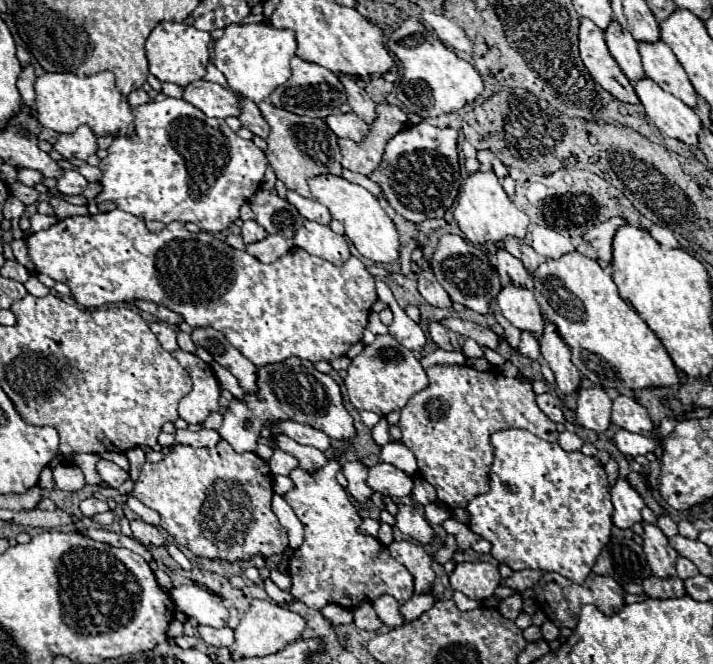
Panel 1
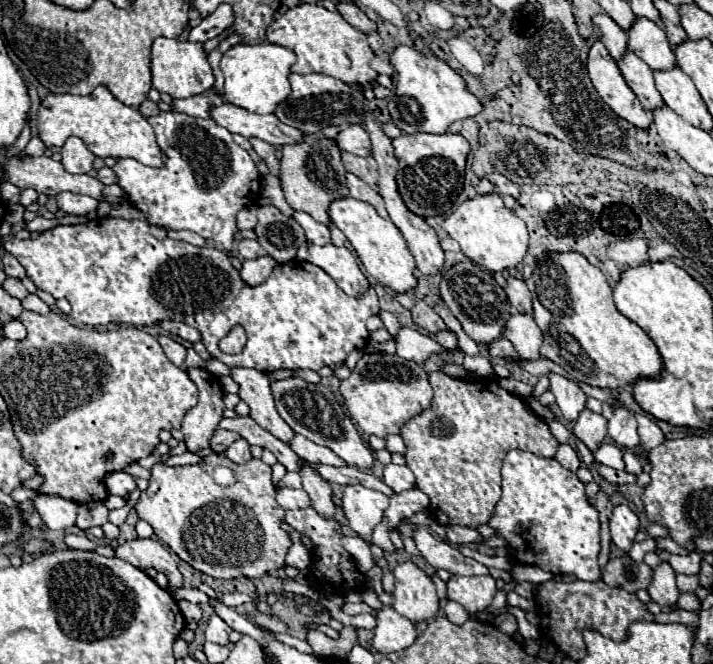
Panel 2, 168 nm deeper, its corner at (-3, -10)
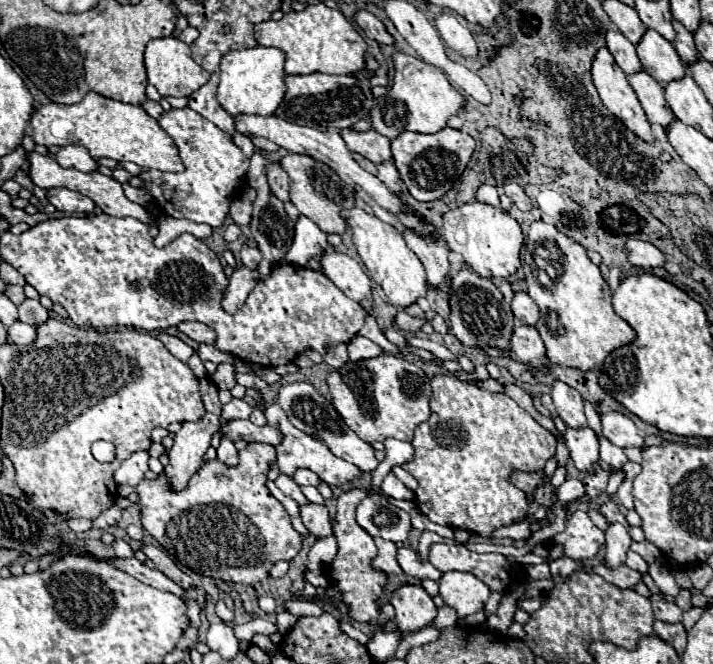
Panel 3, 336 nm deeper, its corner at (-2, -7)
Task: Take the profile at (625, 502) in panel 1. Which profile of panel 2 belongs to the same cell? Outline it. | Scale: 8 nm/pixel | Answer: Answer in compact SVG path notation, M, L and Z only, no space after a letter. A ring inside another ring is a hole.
M620 504L614 508L610 520L610 534L612 534L612 542L620 548L620 550L630 550L634 536L640 528L640 520L636 516L636 512L628 506L628 504Z

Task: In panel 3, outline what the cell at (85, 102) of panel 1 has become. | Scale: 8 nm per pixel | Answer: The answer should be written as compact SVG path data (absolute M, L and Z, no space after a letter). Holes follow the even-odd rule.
M89 91L83 97L83 101L75 105L47 103L41 109L37 109L31 117L31 137L37 145L45 145L45 147L81 145L95 159L109 157L117 161L133 161L147 169L173 171L173 173L181 173L185 169L173 139L161 129L161 125L153 117L149 117L143 111L143 107L113 101L93 91Z

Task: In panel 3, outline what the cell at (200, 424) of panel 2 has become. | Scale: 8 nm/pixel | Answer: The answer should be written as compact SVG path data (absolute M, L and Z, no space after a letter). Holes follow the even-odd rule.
M201 379L201 397L207 409L207 415L199 421L199 423L183 423L183 427L175 433L175 443L171 447L171 451L167 453L169 463L163 467L163 473L167 475L171 489L175 491L183 491L189 483L189 479L193 477L193 473L197 473L203 467L203 455L211 445L211 435L221 427L221 401L217 397L217 387L211 379Z

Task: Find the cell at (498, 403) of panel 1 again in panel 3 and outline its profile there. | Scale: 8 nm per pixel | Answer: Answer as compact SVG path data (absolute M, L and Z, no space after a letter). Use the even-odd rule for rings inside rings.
M435 375L435 377L431 379L431 387L433 387L433 395L431 395L431 411L433 411L433 413L431 413L429 421L421 423L421 425L415 429L415 437L413 437L413 441L411 441L413 447L415 447L415 457L413 457L411 463L405 463L405 465L403 465L403 469L409 471L409 473L417 479L417 483L419 483L419 489L417 489L417 493L415 493L415 503L417 503L417 507L421 509L421 512L425 513L427 518L431 522L437 523L437 525L451 527L451 529L467 529L467 531L477 533L477 535L481 535L481 537L491 537L495 529L505 527L505 525L511 525L511 523L523 519L525 513L527 513L527 495L525 495L519 487L515 487L515 485L511 483L511 473L513 473L513 471L525 471L525 473L529 473L529 471L541 471L541 469L545 467L547 459L551 459L551 457L555 455L555 445L557 445L557 441L555 441L555 437L553 437L551 431L547 431L547 429L543 429L541 425L537 425L537 421L535 421L525 409L521 409L511 397L507 397L505 393L489 393L489 391L485 391L485 389L479 389L477 385L459 381L459 379L453 377L453 375Z

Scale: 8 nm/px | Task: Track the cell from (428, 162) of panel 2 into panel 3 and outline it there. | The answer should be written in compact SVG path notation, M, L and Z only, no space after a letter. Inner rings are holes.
M445 127L433 135L405 131L391 141L391 149L393 149L393 163L397 165L399 175L407 185L407 191L417 201L435 201L441 199L453 187L453 181L461 177L475 149L475 141L471 135L459 129Z

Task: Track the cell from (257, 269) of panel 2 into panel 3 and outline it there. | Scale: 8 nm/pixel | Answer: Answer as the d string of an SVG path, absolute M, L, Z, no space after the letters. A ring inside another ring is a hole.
M241 267L237 269L231 279L229 279L229 285L223 293L223 309L227 313L237 313L239 307L245 303L247 295L253 291L253 287L257 285L257 271L251 271L247 267Z

